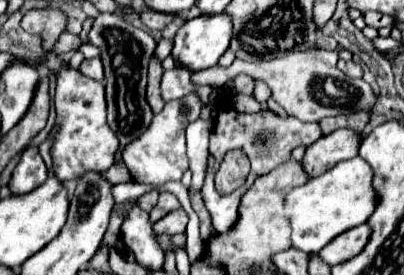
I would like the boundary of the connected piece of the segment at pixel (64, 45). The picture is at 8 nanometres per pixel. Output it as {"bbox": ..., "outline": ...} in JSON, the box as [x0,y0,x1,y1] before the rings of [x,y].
{"bbox":[53,32,83,54],"outline":[[[63,32],[59,42],[55,44],[53,52],[55,54],[63,54],[63,52],[69,52],[69,50],[79,50],[79,46],[83,44],[83,40],[77,36],[77,34],[71,34],[71,32]]]}

